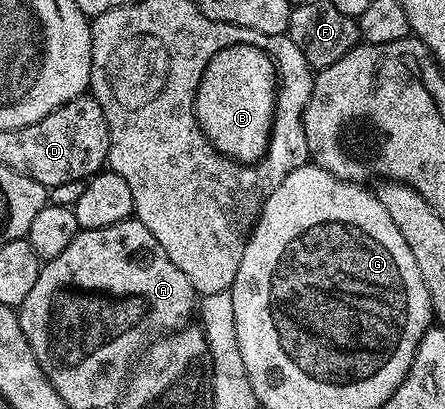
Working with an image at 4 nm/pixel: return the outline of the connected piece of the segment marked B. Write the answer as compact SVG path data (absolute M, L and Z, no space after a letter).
M231 45L208 62L197 85L196 120L221 154L246 165L260 161L269 148L277 100L277 72L269 56L253 45Z

